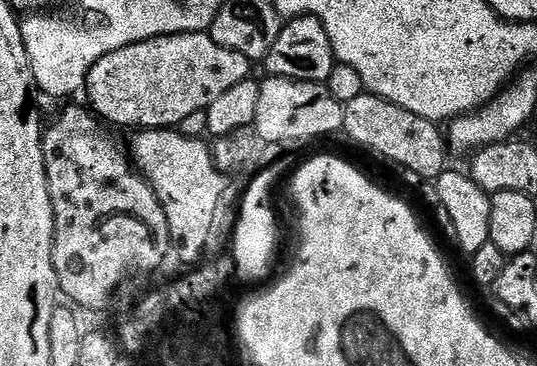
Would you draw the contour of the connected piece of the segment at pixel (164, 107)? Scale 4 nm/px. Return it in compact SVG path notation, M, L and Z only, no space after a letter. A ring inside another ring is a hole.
M196 31L155 37L127 45L123 49L115 49L115 53L107 53L107 57L95 61L87 84L87 103L102 120L110 119L121 127L173 129L187 121L191 113L208 111L211 101L217 100L222 93L227 93L231 85L239 85L239 81L250 78L250 66L250 56L219 45L209 33Z

